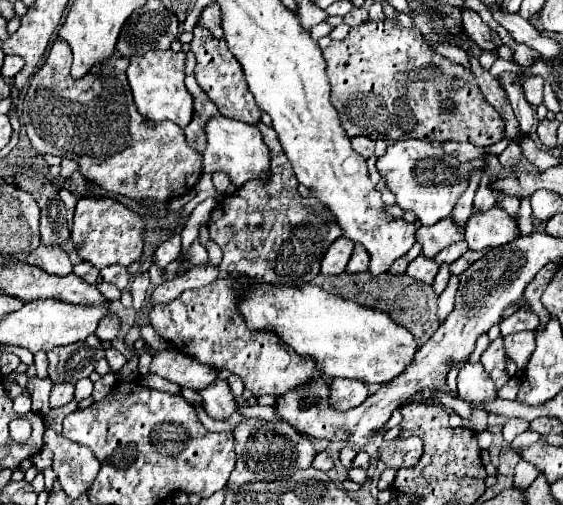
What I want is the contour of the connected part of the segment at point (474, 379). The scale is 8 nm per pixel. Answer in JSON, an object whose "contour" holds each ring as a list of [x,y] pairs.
{"contour":[[[467,362],[461,366],[457,376],[457,386],[459,386],[459,398],[471,400],[475,404],[483,400],[493,400],[497,394],[493,380],[487,376],[487,372],[479,362],[477,364]]]}

